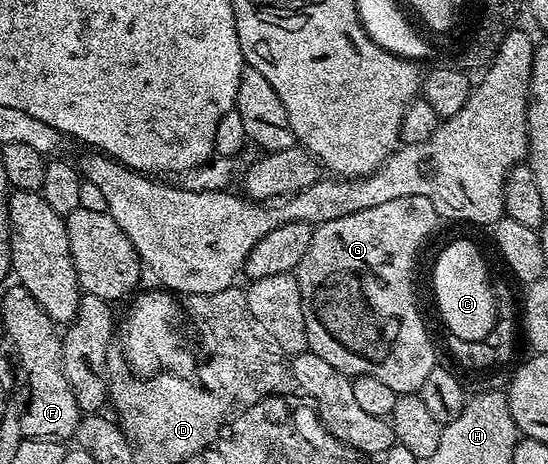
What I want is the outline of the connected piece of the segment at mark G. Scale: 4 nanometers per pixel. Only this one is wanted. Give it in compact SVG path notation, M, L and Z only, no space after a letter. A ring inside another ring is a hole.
M400 196L400 200L388 200L388 204L376 204L376 208L364 208L364 212L352 212L348 216L319 222L314 226L312 244L308 246L308 252L304 252L304 260L300 260L296 271L300 296L304 304L304 324L308 332L306 345L309 353L321 356L342 374L376 376L376 380L388 384L388 388L392 388L392 392L397 394L417 394L421 391L424 380L428 380L428 372L432 372L432 368L436 365L436 358L434 358L434 342L426 331L426 322L418 311L418 298L414 295L414 265L418 262L418 253L421 252L426 237L433 232L437 222L440 222L440 215L434 209L432 200L424 196Z

